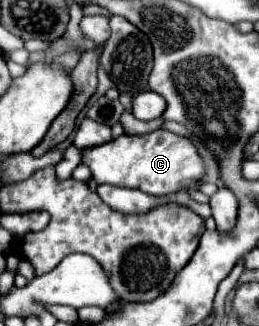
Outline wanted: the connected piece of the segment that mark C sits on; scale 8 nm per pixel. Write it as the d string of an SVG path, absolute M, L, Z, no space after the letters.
M158 129L148 135L120 135L108 143L82 149L82 163L90 167L96 183L108 183L160 197L192 187L204 175L204 163L188 137Z

